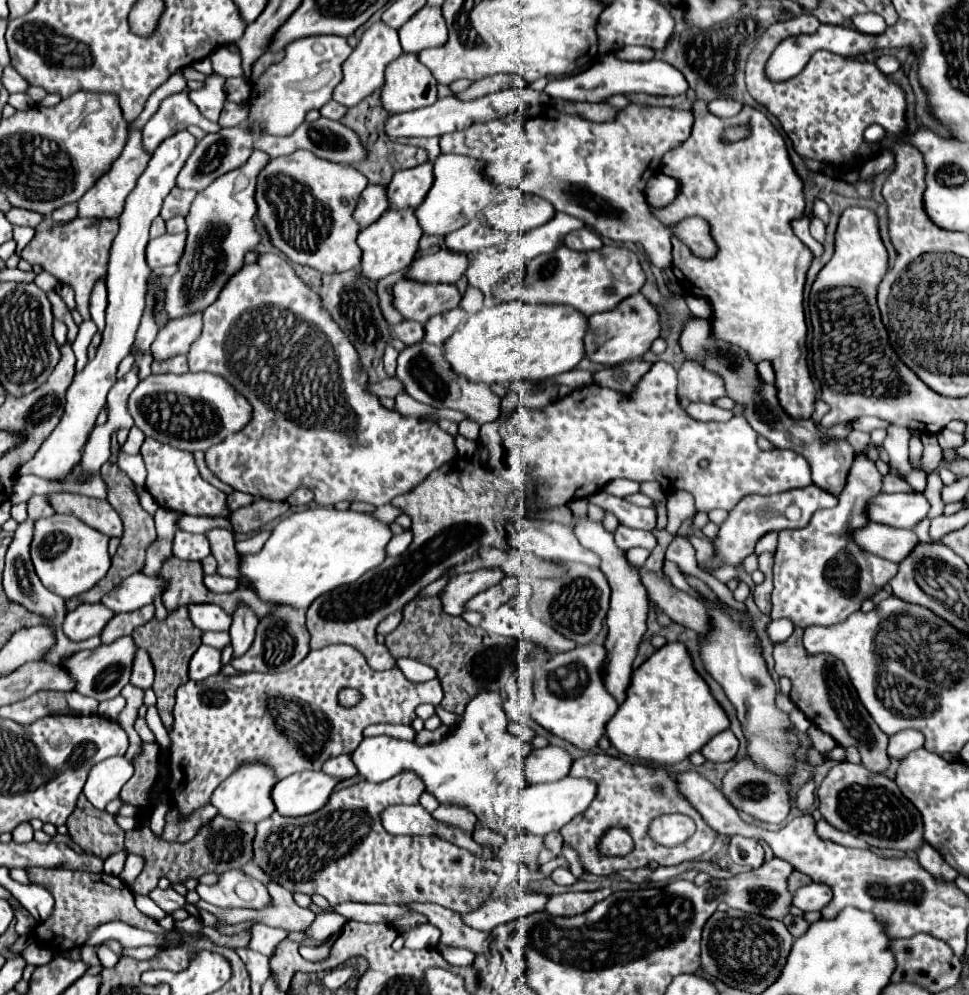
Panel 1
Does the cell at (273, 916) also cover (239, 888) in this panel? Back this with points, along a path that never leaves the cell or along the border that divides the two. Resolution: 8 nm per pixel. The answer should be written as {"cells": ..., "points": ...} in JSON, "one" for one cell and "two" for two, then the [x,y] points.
{"cells":"two","points":[[201,900],[217,906],[217,908],[262,910],[272,904],[267,885]]}

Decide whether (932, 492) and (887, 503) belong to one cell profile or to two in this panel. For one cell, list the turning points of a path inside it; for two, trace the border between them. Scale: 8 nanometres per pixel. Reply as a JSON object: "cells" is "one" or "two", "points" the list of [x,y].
{"cells":"two","points":[[924,494],[924,496],[928,499],[928,502],[930,503],[930,511],[927,517]]}

